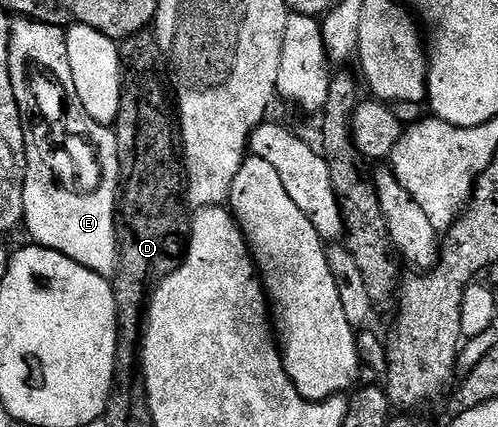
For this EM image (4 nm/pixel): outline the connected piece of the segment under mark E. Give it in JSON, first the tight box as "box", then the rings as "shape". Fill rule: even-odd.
{"box":[23,125,121,279],"shape":[[[94,125],[91,141],[96,149],[97,156],[105,167],[105,184],[101,194],[97,198],[72,198],[72,196],[46,196],[35,188],[35,183],[25,180],[25,217],[23,219],[24,229],[29,229],[29,234],[38,246],[45,246],[48,250],[59,252],[87,268],[91,268],[96,274],[101,274],[107,279],[112,279],[117,272],[117,220],[115,211],[117,209],[117,184],[121,181],[119,172],[119,148],[115,145],[115,134],[112,129],[104,126]]]}

